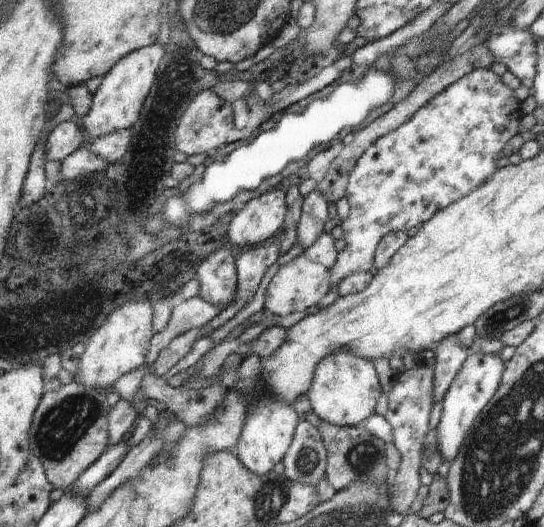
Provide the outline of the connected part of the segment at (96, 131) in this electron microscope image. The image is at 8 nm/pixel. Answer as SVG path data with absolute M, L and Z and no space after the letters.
M154 42L150 46L126 54L103 76L98 90L93 94L93 102L88 115L76 118L90 140L96 140L104 134L111 134L118 130L130 129L136 124L142 104L144 104L146 96L150 94L150 88L156 78L156 70L160 66L164 54L165 46Z

